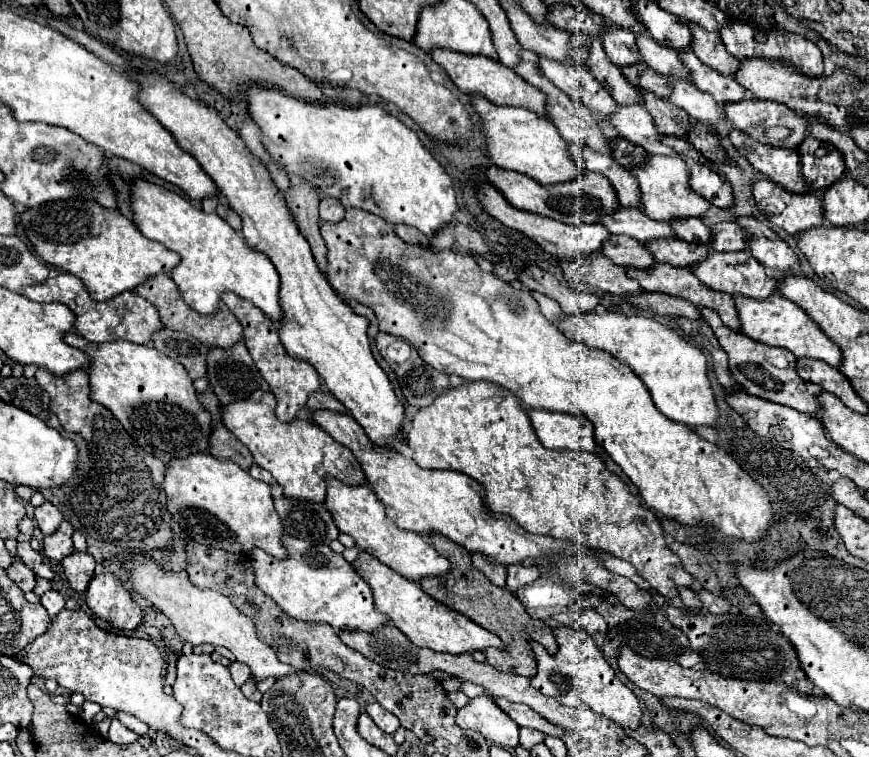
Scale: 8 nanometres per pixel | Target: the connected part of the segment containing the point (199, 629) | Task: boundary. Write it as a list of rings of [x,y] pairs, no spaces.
[[[131,555],[129,559],[123,559],[123,563],[129,563],[129,581],[133,583],[133,589],[153,607],[157,607],[171,621],[179,637],[183,637],[191,645],[211,643],[227,647],[237,657],[239,663],[245,663],[251,669],[251,675],[257,681],[263,681],[267,677],[279,679],[297,673],[295,669],[291,669],[291,665],[281,663],[275,657],[275,651],[271,651],[267,645],[263,645],[263,641],[259,641],[253,621],[247,619],[243,613],[239,613],[231,605],[231,601],[221,593],[211,589],[199,589],[187,579],[185,571],[181,573],[167,571],[155,561],[145,559],[141,555]]]

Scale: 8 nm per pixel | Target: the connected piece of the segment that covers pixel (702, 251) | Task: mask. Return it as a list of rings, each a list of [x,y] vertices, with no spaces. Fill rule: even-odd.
[[[655,239],[649,241],[647,251],[653,255],[655,261],[659,263],[669,263],[675,267],[689,267],[691,263],[703,261],[703,257],[709,255],[709,249],[705,245],[697,243],[687,243],[681,239]]]

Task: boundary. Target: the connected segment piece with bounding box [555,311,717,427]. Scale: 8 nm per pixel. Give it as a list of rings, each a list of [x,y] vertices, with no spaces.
[[[613,311],[565,315],[555,325],[565,337],[577,339],[591,349],[603,349],[625,363],[645,383],[655,407],[665,417],[689,427],[717,423],[717,405],[705,371],[705,355],[681,339],[671,327],[643,315],[623,315]]]

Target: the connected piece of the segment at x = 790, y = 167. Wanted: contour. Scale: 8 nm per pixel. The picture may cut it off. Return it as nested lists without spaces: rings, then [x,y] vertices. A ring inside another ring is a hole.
[[[737,129],[729,131],[729,141],[735,147],[747,147],[745,151],[747,161],[755,167],[755,171],[769,177],[773,183],[781,185],[787,191],[793,193],[805,193],[809,187],[805,185],[801,177],[801,165],[799,155],[795,149],[783,149],[783,147],[771,147],[763,145],[759,141],[751,141],[745,133],[739,133]]]

